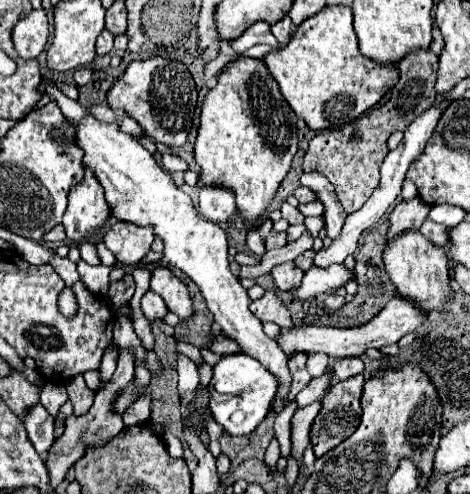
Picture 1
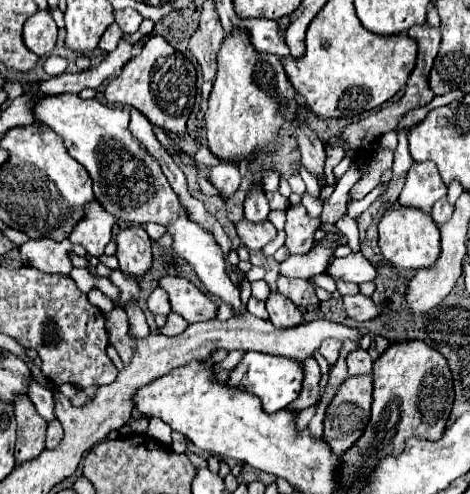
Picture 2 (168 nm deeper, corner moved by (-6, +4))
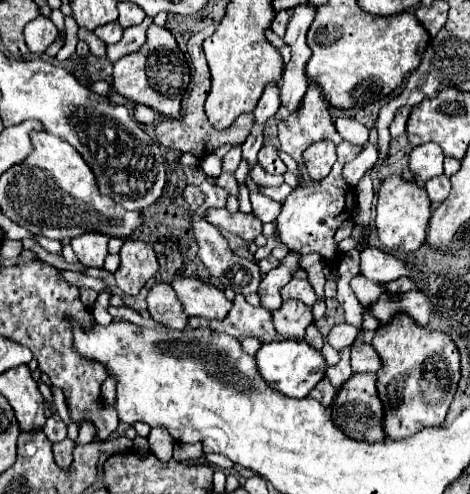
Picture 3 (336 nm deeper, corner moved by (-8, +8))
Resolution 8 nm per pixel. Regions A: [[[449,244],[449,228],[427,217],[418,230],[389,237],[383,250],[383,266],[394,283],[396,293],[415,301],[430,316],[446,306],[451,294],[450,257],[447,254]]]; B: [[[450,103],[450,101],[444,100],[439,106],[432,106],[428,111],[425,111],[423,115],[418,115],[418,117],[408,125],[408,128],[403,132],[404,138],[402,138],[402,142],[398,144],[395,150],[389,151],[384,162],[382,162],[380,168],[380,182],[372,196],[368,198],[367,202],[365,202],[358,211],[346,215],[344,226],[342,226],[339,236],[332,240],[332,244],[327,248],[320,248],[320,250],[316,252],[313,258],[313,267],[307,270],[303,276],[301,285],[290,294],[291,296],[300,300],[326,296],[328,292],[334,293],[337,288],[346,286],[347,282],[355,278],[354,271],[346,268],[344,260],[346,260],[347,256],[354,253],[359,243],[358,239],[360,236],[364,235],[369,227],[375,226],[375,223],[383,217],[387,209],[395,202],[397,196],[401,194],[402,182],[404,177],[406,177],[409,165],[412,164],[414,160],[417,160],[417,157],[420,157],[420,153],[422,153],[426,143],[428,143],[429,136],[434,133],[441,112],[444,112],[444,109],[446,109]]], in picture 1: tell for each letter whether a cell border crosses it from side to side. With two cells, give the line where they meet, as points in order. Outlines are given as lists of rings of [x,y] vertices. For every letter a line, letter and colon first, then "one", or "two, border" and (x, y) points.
A: two, border (419, 228), (419, 231), (427, 239), (437, 245), (447, 247)
B: two, border (343, 263), (334, 262), (326, 267), (313, 267)

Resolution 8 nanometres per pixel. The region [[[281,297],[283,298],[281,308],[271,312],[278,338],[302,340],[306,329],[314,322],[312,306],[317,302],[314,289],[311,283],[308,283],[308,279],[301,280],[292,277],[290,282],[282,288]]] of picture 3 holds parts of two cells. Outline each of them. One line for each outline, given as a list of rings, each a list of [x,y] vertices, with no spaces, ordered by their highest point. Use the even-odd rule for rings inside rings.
[[[294,277],[282,288],[281,297],[283,301],[301,300],[301,303],[309,307],[314,306],[317,302],[314,289],[311,283],[308,283],[308,279],[301,280]]]
[[[301,300],[283,301],[281,308],[271,312],[278,338],[302,340],[305,331],[314,322],[312,307]]]

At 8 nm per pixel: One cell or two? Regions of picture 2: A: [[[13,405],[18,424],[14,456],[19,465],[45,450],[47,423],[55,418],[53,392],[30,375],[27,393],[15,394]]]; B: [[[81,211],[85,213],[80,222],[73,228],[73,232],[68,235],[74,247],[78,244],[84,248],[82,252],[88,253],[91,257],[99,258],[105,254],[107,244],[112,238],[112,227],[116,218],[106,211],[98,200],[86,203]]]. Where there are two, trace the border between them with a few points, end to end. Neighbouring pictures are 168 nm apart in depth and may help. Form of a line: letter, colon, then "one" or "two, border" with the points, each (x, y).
A: two, border (27, 393), (37, 412), (47, 421)
B: one

